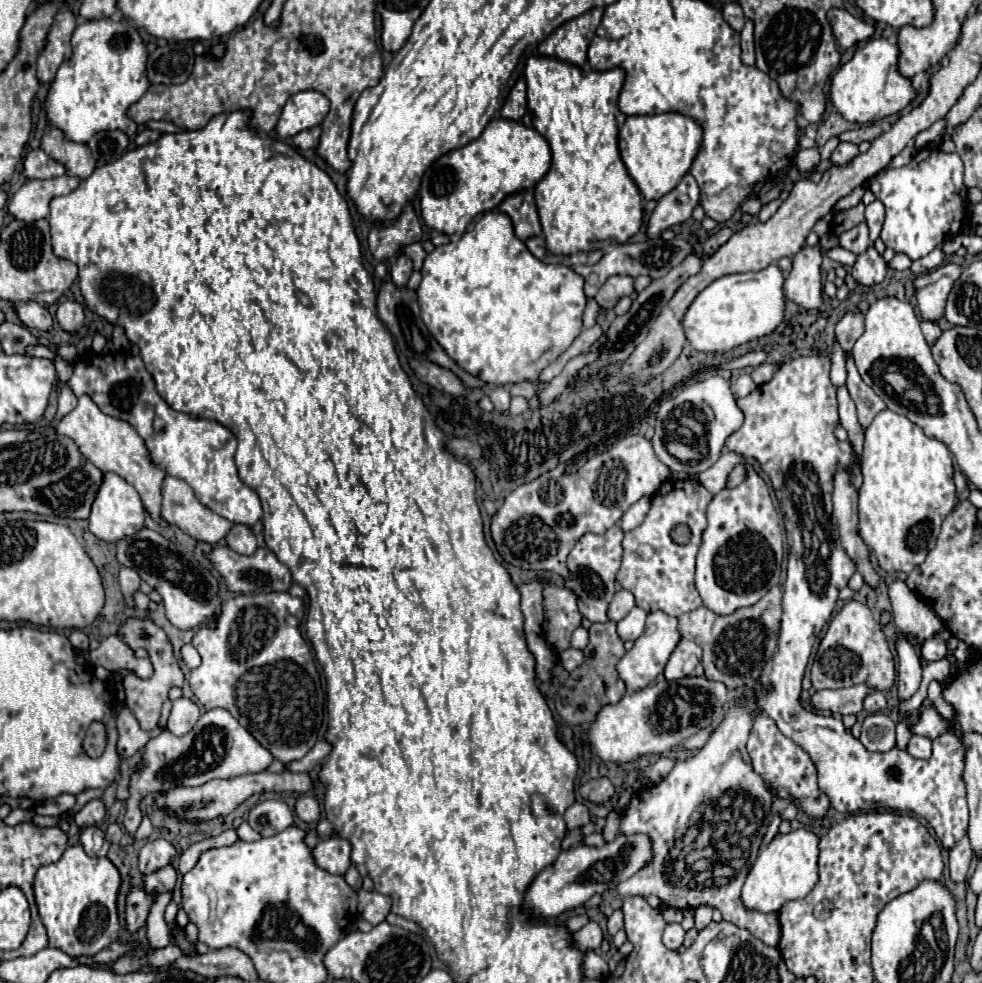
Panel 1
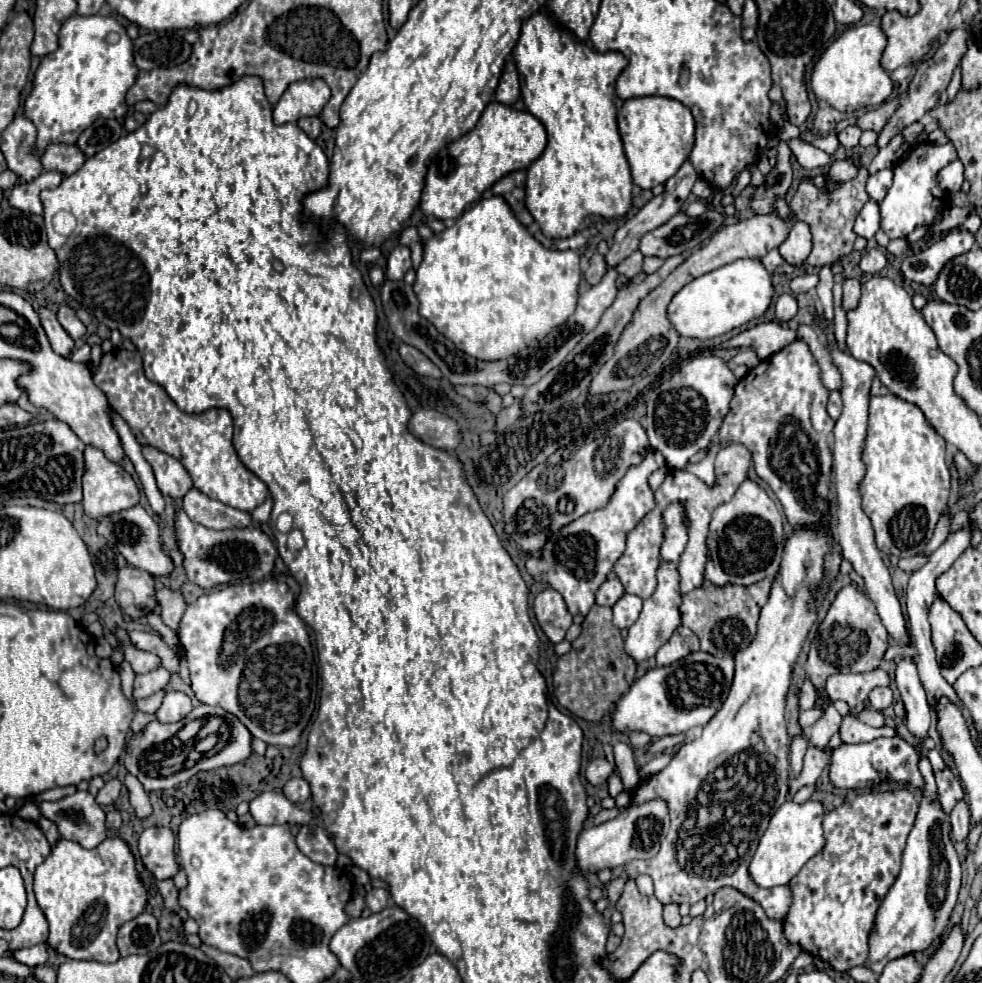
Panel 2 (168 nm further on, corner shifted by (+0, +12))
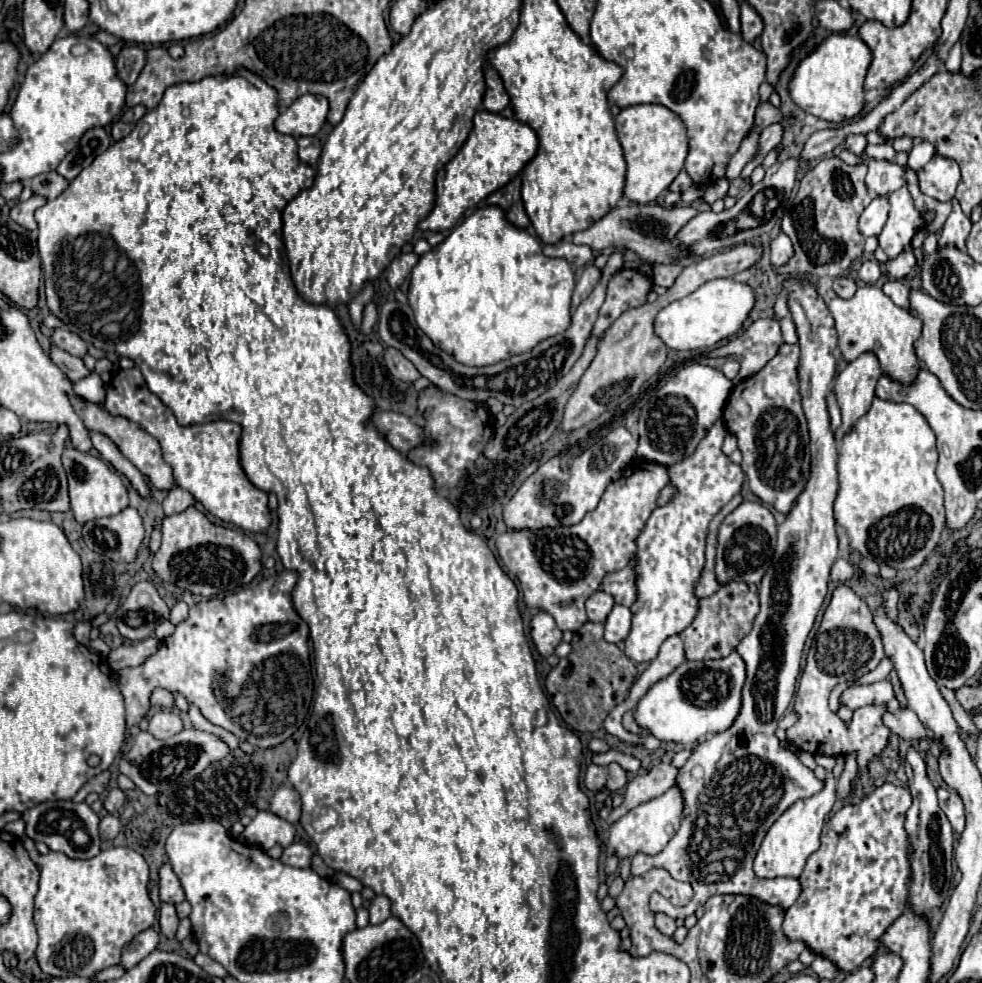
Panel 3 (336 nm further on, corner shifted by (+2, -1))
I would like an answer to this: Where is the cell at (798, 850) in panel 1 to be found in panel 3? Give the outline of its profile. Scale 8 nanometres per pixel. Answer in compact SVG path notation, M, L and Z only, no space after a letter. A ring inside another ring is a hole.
M816 754L814 756L816 764L820 764L824 770L826 770L826 780L824 780L824 788L822 792L810 796L810 798L804 798L804 800L798 800L794 802L774 824L772 828L768 830L766 838L762 840L762 846L754 858L754 872L758 878L764 878L764 880L770 880L770 878L798 878L804 870L804 864L808 860L810 854L814 854L820 846L820 832L822 832L822 826L824 826L824 820L826 816L830 814L832 806L834 806L834 800L836 800L836 778L832 776L832 768L836 764L836 758L834 756L826 756L826 754Z

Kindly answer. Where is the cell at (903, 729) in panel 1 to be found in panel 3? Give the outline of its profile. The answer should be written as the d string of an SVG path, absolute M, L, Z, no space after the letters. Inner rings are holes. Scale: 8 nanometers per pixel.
M936 788L936 792L938 792L940 808L948 816L954 834L962 834L962 830L964 830L964 804L962 804L962 798L958 796L956 790L948 790L948 788Z

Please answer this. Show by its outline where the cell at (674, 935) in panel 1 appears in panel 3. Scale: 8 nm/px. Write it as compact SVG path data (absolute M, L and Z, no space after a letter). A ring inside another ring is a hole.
M656 914L656 928L666 934L666 936L674 936L676 932L676 920L666 916L666 914Z

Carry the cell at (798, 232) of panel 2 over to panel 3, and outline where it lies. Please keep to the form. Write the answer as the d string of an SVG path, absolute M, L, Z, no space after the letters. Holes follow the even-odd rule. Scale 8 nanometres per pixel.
M778 234L778 238L772 242L770 246L770 258L772 258L772 264L774 266L784 266L790 258L794 256L794 248L792 248L792 242L790 238L786 238L786 234Z

